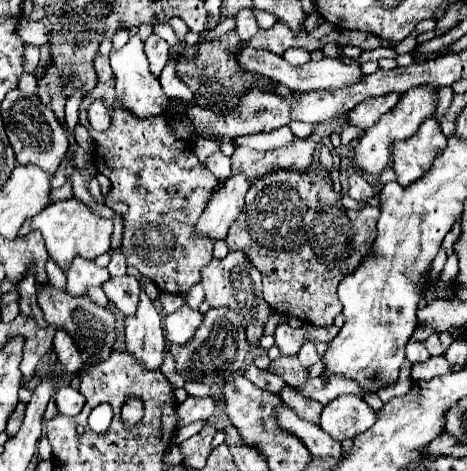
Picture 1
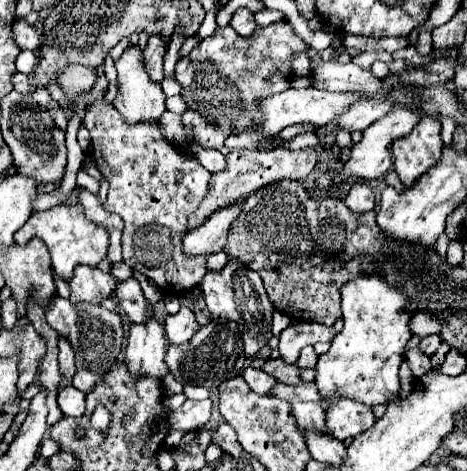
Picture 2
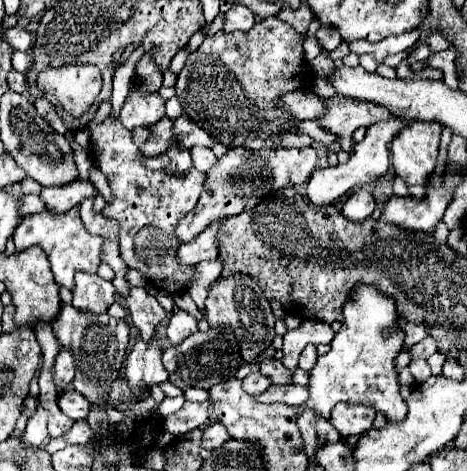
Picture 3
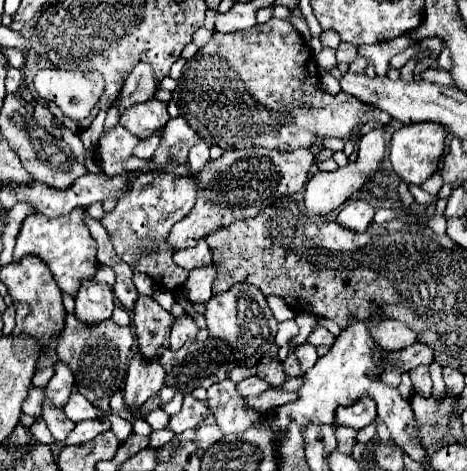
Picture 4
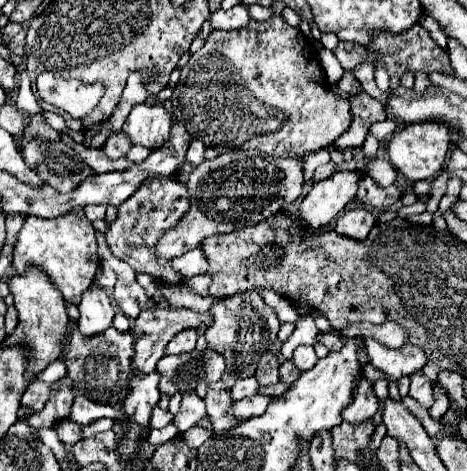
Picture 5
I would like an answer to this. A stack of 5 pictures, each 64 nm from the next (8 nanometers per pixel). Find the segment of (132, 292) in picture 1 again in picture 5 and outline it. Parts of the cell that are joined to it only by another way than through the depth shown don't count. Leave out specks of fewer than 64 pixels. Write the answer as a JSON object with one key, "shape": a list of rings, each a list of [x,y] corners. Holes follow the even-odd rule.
{"shape":[[[156,306],[156,312],[142,312],[136,322],[134,322],[134,328],[132,328],[132,334],[134,334],[134,340],[136,340],[136,354],[132,358],[132,370],[136,376],[142,376],[142,374],[150,374],[154,372],[156,368],[156,362],[164,356],[164,348],[166,344],[182,330],[188,330],[188,328],[200,328],[202,324],[208,326],[212,322],[212,314],[210,312],[194,312],[190,308],[158,308]]]}

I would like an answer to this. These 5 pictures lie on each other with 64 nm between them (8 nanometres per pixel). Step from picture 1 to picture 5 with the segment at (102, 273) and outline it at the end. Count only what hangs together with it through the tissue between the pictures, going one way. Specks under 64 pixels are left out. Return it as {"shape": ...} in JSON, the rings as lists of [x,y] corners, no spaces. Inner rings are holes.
{"shape":[[[88,288],[88,292],[84,292],[82,296],[78,310],[80,310],[78,332],[84,338],[102,334],[106,328],[112,326],[112,318],[116,314],[110,296],[104,288]]]}

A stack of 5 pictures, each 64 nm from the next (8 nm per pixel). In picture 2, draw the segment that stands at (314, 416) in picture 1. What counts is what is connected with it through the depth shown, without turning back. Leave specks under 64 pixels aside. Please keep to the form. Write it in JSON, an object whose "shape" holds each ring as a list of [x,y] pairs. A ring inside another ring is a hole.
{"shape":[[[296,402],[292,404],[292,410],[302,432],[330,434],[326,428],[326,412],[318,402]]]}

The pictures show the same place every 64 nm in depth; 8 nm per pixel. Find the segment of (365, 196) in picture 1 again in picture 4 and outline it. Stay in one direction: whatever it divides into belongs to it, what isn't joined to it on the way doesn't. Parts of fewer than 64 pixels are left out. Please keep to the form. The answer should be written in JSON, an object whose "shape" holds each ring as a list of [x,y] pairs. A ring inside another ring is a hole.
{"shape":[[[350,200],[338,214],[336,222],[352,232],[362,234],[374,218],[374,208],[368,200]]]}

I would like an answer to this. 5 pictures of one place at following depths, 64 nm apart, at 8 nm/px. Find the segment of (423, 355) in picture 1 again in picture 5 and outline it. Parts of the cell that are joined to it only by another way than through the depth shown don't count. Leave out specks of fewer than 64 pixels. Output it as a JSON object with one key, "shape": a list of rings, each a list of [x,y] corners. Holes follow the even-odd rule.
{"shape":[[[414,372],[412,376],[412,384],[410,384],[410,396],[420,402],[424,408],[430,408],[434,404],[434,392],[432,392],[432,384],[428,382],[428,378],[422,372]]]}

